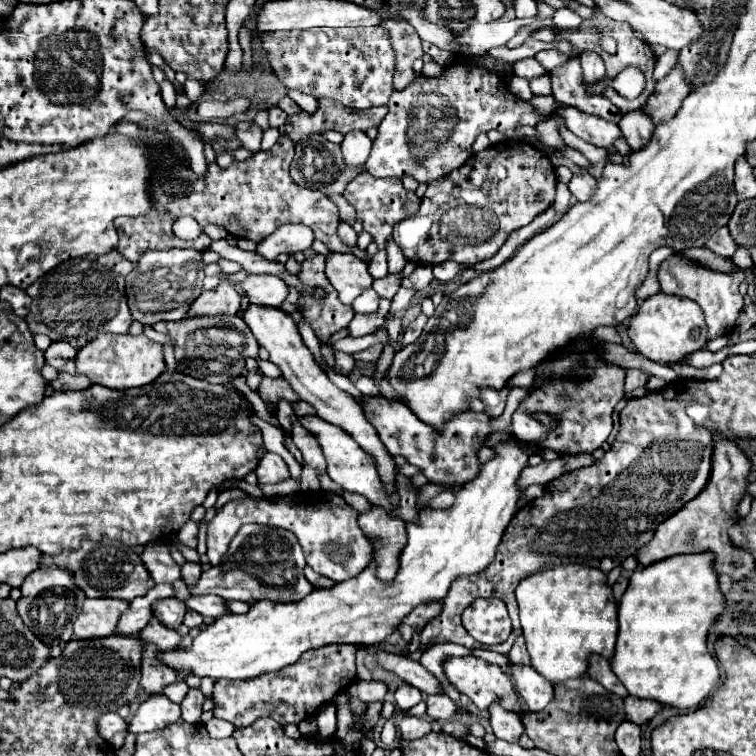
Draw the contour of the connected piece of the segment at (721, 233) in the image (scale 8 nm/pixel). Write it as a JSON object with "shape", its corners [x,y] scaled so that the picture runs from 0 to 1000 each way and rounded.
{"shape":[[[952,300],[952,303],[934,319],[931,327],[939,329],[939,332],[944,332],[944,335],[950,335],[950,337],[955,337],[955,340],[968,340],[971,332],[974,332],[974,321],[971,321],[971,316],[966,313],[963,300]]]}

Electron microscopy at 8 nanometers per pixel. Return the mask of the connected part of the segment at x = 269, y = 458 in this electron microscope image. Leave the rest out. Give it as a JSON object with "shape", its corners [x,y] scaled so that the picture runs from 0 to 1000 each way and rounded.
{"shape":[[[352,599],[339,618],[339,628],[341,628],[341,639],[370,639],[384,631],[384,623],[370,602]]]}

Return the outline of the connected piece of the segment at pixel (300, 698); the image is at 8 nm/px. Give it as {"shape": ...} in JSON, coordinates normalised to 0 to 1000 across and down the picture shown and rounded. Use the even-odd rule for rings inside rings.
{"shape":[[[444,851],[407,860],[389,880],[376,888],[341,893],[333,898],[288,898],[283,903],[280,927],[283,948],[304,954],[310,962],[328,962],[344,948],[362,948],[368,956],[397,956],[415,948],[421,935],[437,930],[471,898],[471,853]]]}

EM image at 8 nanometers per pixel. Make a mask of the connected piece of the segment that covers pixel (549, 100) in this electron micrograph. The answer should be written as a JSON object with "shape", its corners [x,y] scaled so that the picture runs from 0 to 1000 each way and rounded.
{"shape":[[[706,126],[704,131],[698,131],[698,136],[712,147],[712,152],[730,152],[735,131],[730,126]]]}

